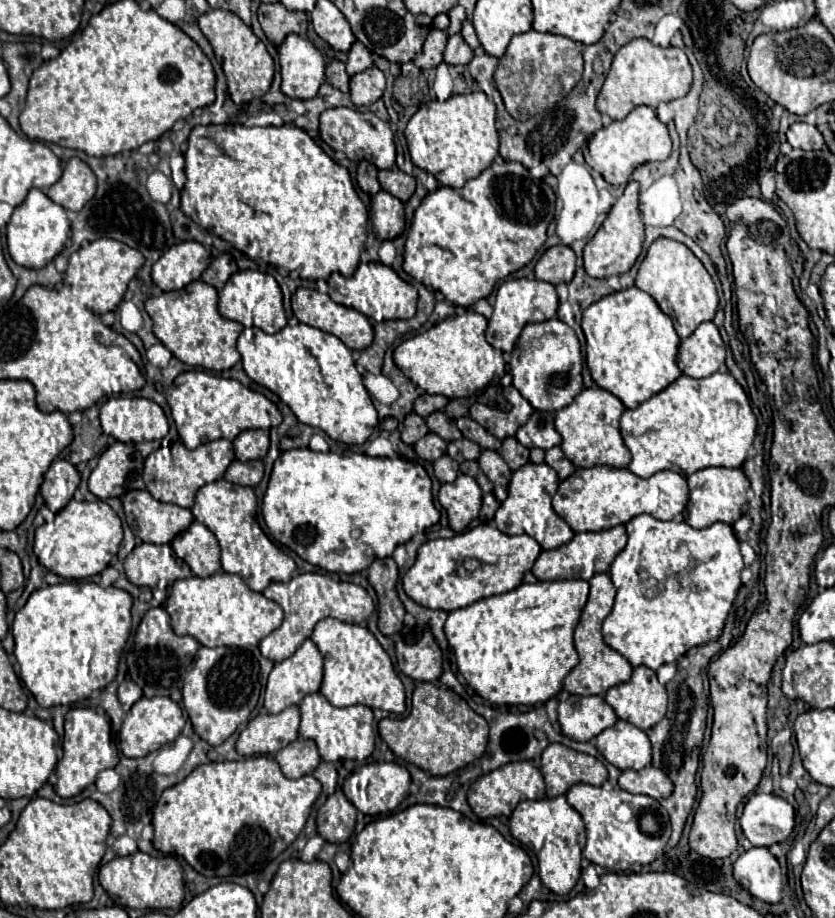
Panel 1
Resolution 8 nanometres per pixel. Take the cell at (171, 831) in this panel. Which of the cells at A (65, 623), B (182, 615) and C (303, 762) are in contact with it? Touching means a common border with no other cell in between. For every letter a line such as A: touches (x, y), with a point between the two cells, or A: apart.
A: apart
B: apart
C: touches (285, 775)

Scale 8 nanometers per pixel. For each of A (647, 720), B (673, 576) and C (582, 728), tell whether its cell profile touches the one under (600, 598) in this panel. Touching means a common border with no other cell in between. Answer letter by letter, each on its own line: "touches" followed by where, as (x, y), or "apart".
A: touches (621, 682)
B: touches (603, 622)
C: touches (585, 695)

